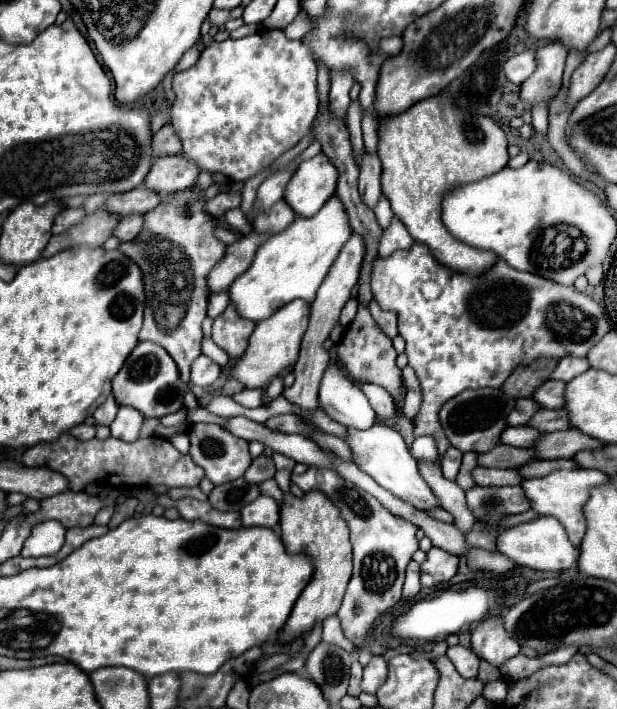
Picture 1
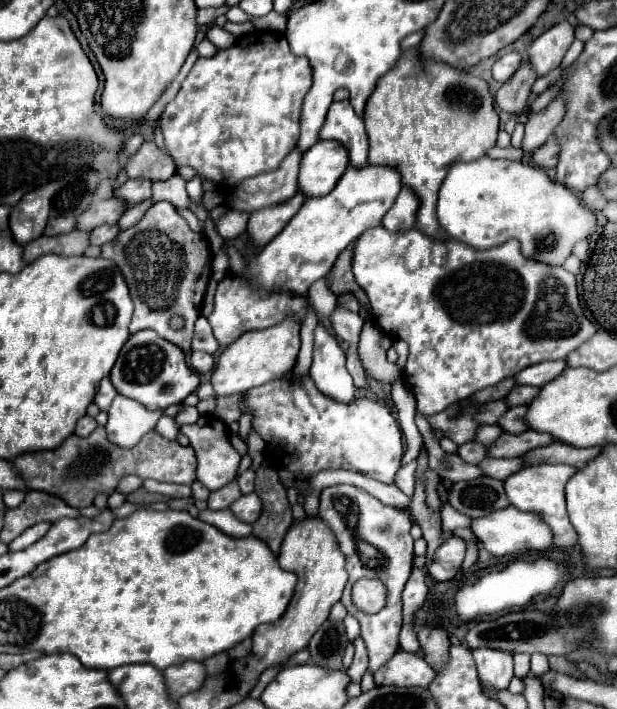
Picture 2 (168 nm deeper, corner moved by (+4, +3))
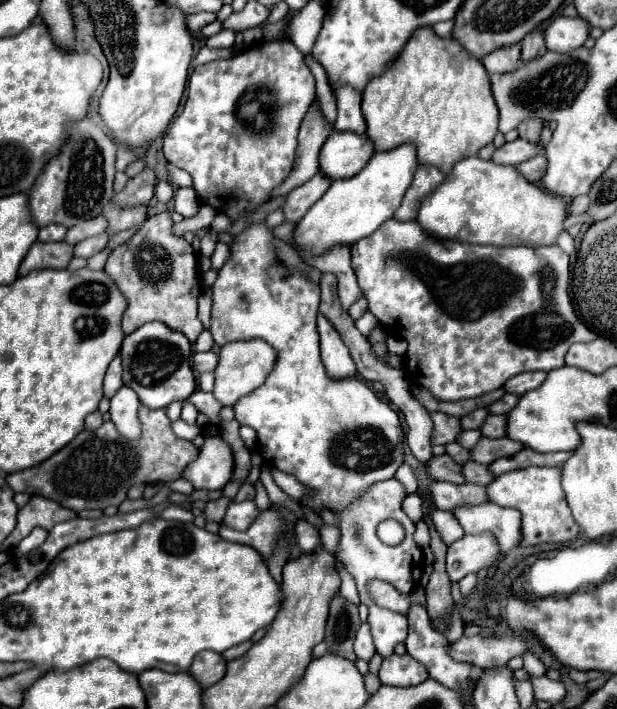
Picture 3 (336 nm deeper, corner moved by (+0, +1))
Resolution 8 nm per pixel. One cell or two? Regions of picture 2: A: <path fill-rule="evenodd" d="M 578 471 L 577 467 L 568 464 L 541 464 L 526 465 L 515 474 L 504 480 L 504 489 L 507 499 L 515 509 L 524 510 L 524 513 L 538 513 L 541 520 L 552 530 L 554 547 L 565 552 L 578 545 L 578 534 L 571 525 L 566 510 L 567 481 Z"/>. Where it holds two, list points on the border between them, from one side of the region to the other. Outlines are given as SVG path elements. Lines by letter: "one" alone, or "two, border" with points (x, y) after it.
A: one

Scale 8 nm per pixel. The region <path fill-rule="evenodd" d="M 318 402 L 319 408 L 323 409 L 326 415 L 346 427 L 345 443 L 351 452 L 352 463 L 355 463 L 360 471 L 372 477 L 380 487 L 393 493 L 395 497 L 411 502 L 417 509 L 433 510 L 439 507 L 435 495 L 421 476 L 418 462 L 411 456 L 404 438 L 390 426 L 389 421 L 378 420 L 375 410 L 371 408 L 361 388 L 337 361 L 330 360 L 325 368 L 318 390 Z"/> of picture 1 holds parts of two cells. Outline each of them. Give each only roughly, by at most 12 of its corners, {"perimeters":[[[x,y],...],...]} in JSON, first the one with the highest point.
{"perimeters":[[[330,360],[319,408],[341,425],[378,421],[361,388]],[[346,426],[352,463],[417,509],[439,507],[404,438]]]}

